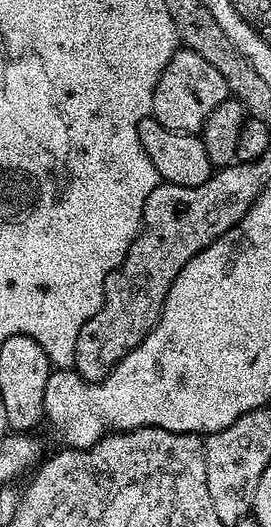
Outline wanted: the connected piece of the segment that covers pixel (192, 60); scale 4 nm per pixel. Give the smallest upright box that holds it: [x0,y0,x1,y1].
[151,47,229,134]

